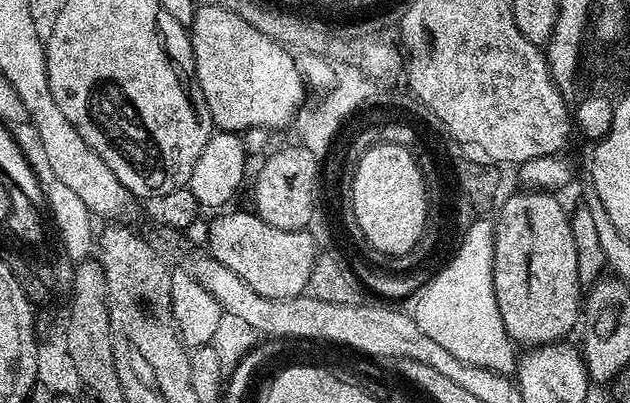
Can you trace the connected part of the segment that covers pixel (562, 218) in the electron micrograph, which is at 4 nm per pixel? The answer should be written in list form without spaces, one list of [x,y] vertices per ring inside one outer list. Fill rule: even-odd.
[[[520,190],[514,196],[505,200],[501,213],[495,216],[495,227],[493,229],[493,285],[495,286],[495,302],[499,306],[499,314],[503,318],[503,326],[507,330],[509,339],[517,346],[528,346],[529,348],[540,348],[543,344],[555,344],[566,339],[565,336],[573,327],[578,327],[579,317],[583,312],[583,285],[579,278],[579,270],[575,262],[575,238],[571,234],[569,225],[570,213],[565,212],[563,205],[557,201],[558,197],[552,192],[539,192],[536,190]]]

